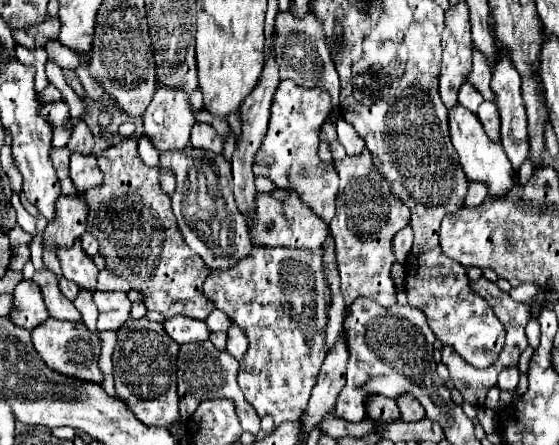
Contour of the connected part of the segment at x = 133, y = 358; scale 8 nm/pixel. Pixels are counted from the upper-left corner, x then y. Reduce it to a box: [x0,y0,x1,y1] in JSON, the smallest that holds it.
[112,318,180,428]

